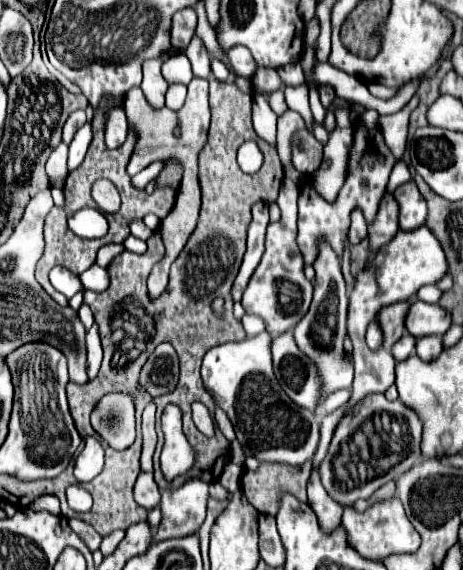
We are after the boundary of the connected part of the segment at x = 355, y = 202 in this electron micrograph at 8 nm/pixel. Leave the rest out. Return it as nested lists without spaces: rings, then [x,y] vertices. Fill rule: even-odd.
[[[358,118],[354,122],[354,140],[350,146],[350,154],[348,154],[348,172],[346,172],[346,180],[344,186],[340,188],[338,196],[334,202],[326,202],[308,180],[302,180],[298,184],[300,188],[300,198],[298,198],[298,248],[302,252],[304,264],[314,264],[314,258],[318,256],[318,242],[330,242],[330,248],[336,250],[338,258],[342,258],[344,252],[344,242],[348,238],[348,228],[350,228],[350,214],[354,208],[360,208],[366,222],[372,224],[376,214],[378,214],[378,206],[380,200],[384,196],[386,184],[388,184],[388,176],[392,172],[392,166],[396,164],[394,154],[390,152],[390,148],[384,142],[382,130],[376,128],[366,128],[362,118]]]

